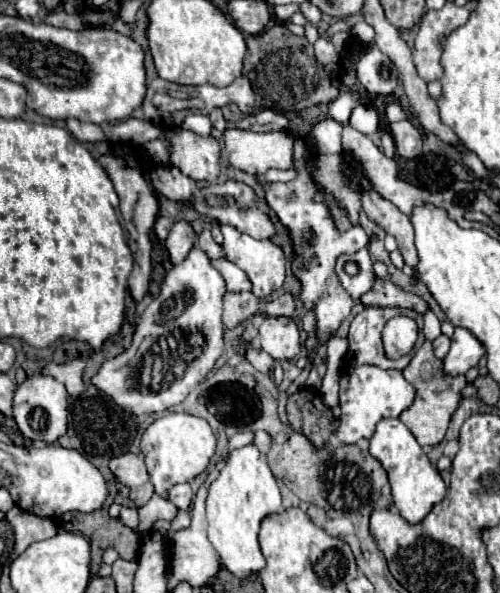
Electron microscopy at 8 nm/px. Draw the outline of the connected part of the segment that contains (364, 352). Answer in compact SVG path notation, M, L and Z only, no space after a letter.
M364 307L362 313L358 313L350 325L348 341L350 347L344 357L344 367L352 363L354 367L360 365L378 365L382 369L404 369L410 363L410 355L392 361L382 351L382 327L390 317L396 315L408 315L416 319L416 323L422 327L422 315L412 309L400 309L400 307Z

